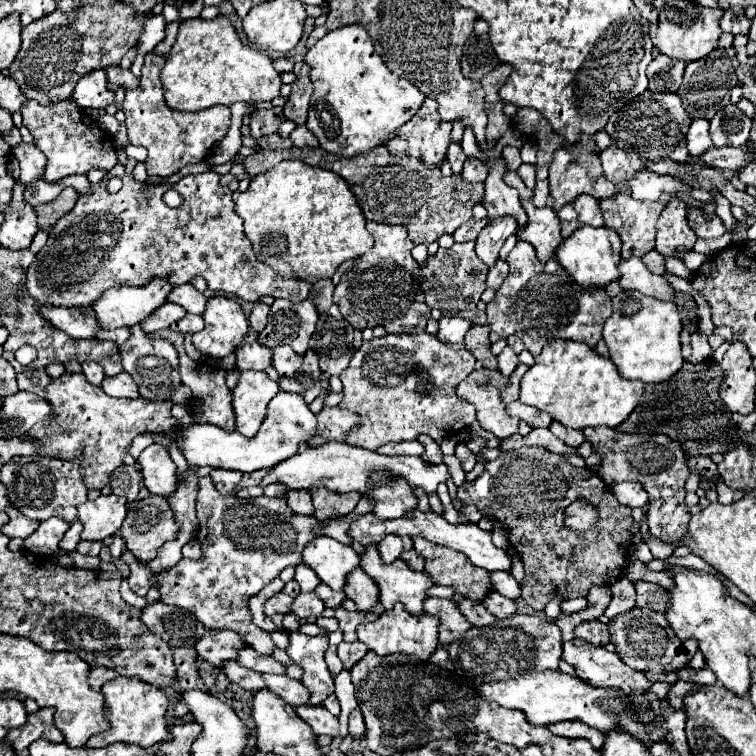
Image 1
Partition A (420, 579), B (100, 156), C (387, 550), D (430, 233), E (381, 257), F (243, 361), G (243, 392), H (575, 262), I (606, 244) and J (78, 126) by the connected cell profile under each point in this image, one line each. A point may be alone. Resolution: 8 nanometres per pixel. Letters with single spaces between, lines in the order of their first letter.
A
B J
C
D
E
F
G
H I

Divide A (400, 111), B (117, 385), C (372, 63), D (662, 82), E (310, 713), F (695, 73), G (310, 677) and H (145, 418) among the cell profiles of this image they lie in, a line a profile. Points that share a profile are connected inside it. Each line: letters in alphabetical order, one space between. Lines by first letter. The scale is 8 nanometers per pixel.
A C
B
D
E
F
G
H

